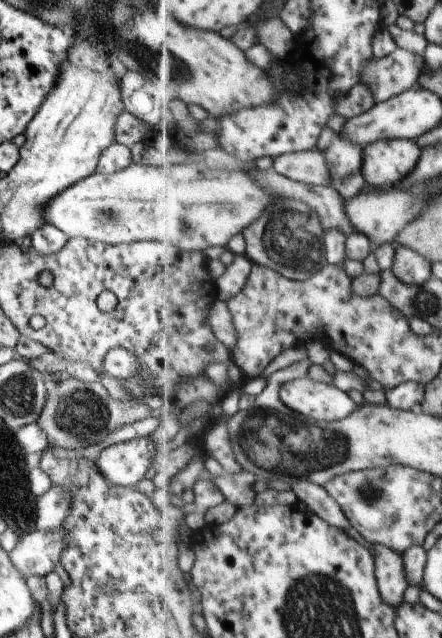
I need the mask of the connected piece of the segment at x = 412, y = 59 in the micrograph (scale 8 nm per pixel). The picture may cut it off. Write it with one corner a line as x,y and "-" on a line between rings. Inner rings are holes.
399,47
385,58
373,56
364,70
363,82
373,90
377,102
387,102
419,86
423,58
416,50

